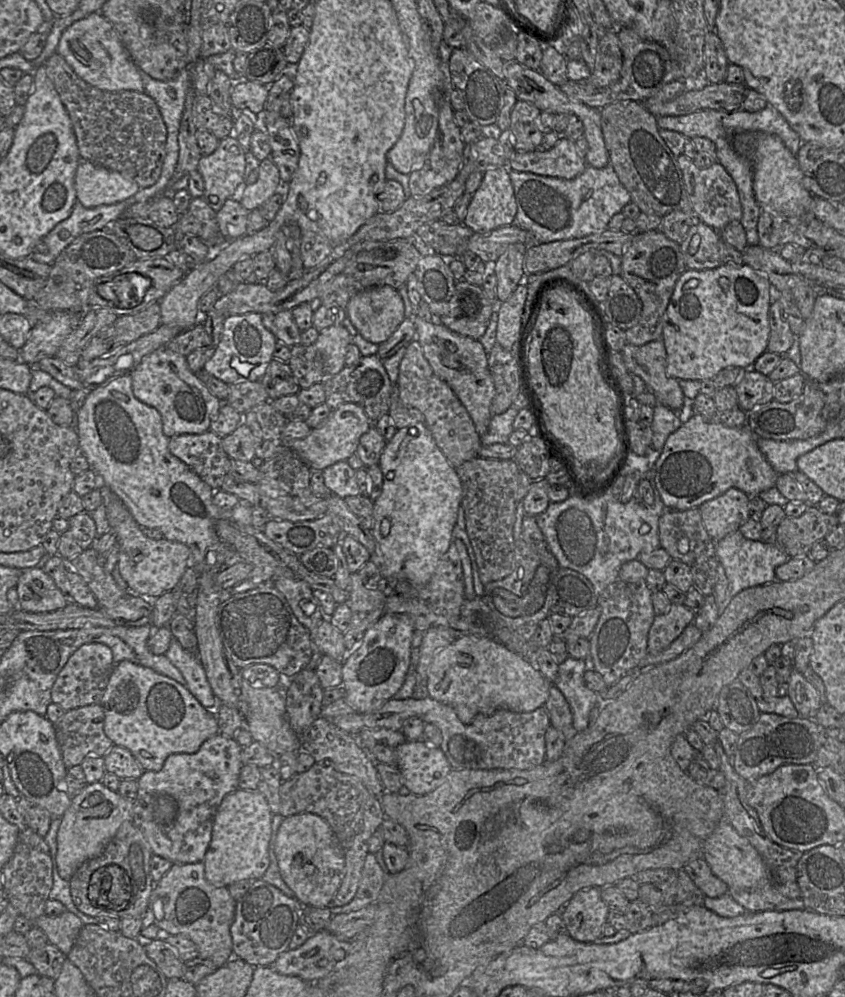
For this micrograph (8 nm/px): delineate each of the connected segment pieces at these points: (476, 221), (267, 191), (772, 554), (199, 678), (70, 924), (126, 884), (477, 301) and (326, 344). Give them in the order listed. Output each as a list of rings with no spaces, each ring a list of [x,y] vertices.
[[[508,166],[487,170],[479,188],[473,193],[467,214],[462,222],[476,234],[486,234],[497,228],[512,225],[517,212],[517,204]]]
[[[270,158],[262,160],[257,170],[257,181],[245,186],[240,200],[242,206],[249,211],[258,208],[274,195],[281,182],[279,170]]]
[[[739,530],[715,542],[715,551],[728,579],[727,599],[733,598],[747,588],[777,581],[776,568],[791,559],[776,544],[766,544],[760,540],[752,541],[745,538]]]
[[[173,638],[165,655],[185,678],[186,686],[191,694],[203,707],[210,712],[214,712],[220,702],[213,693],[205,669],[197,654],[185,650],[180,643]]]
[[[68,910],[57,917],[44,914],[35,921],[35,926],[43,930],[48,942],[58,947],[65,955],[72,950],[83,925],[81,919]]]
[[[108,865],[92,874],[88,898],[93,906],[122,911],[129,906],[131,897],[130,878],[122,867]]]
[[[458,280],[455,284],[455,293],[448,305],[448,311],[440,317],[440,322],[451,331],[479,340],[487,330],[492,313],[493,302],[486,298],[481,286]]]
[[[333,325],[319,332],[314,345],[322,358],[326,376],[334,376],[345,367],[351,340],[352,336],[343,325]]]

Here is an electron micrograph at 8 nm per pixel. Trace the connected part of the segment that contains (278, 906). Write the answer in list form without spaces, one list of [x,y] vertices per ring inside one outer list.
[[[261,879],[254,880],[245,895],[236,901],[235,917],[230,928],[234,957],[254,967],[271,966],[281,953],[289,949],[302,908],[295,897],[286,896]]]

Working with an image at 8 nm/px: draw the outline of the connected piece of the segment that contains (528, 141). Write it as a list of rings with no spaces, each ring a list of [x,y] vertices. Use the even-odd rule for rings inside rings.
[[[518,100],[512,111],[509,130],[513,134],[514,148],[518,152],[537,150],[543,134],[539,131],[537,121],[541,111],[533,104]]]

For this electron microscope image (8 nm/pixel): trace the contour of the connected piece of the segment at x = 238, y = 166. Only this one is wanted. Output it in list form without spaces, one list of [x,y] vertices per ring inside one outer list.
[[[227,136],[213,153],[200,158],[197,170],[204,181],[202,197],[216,212],[245,181],[245,154],[239,141]]]

